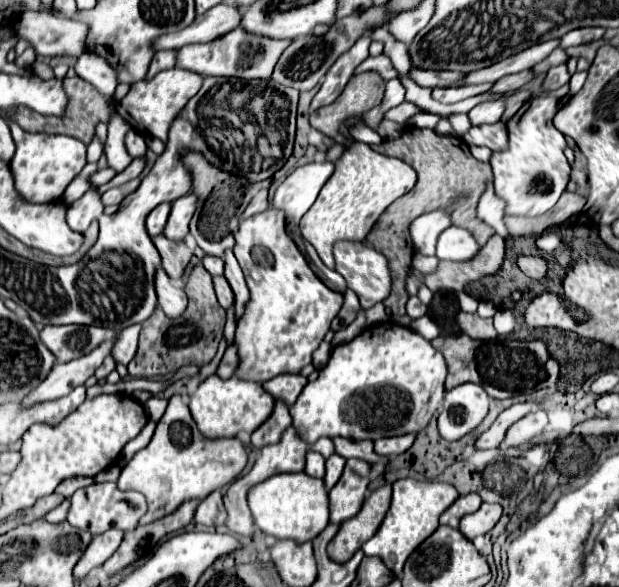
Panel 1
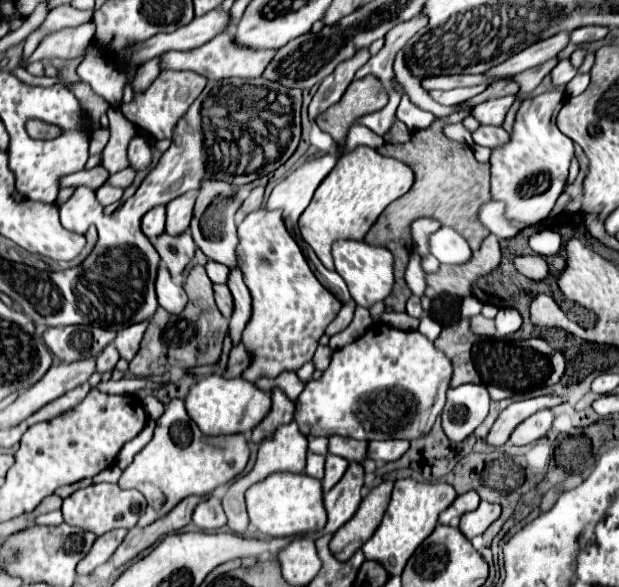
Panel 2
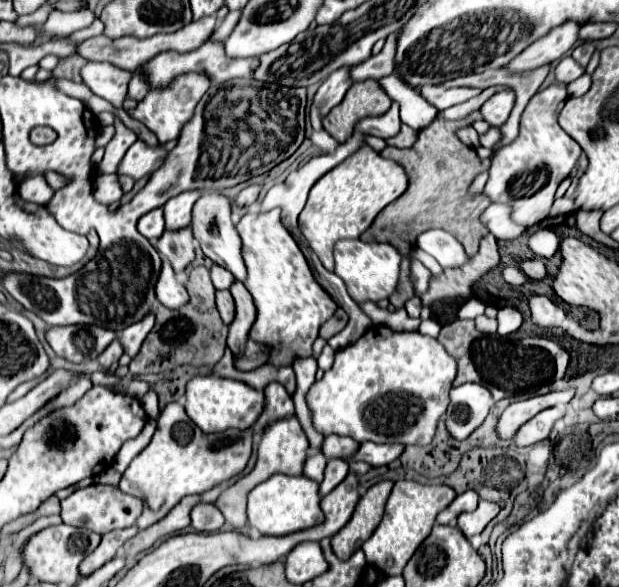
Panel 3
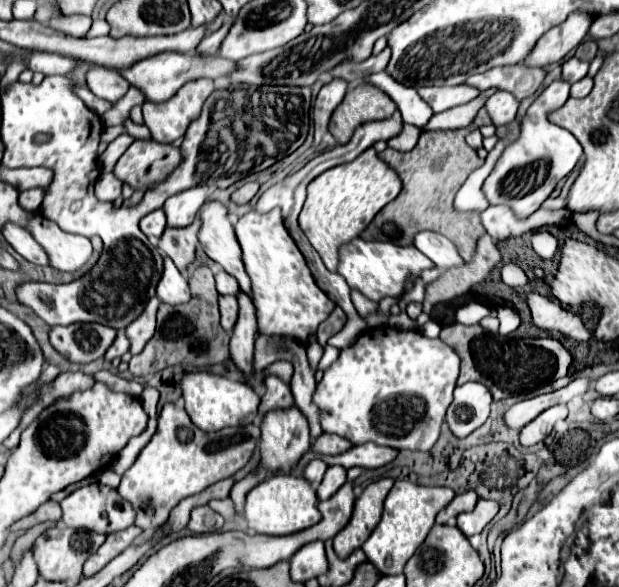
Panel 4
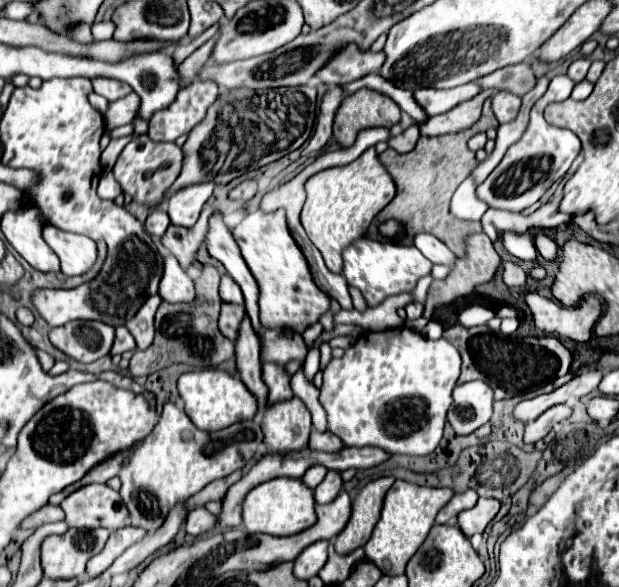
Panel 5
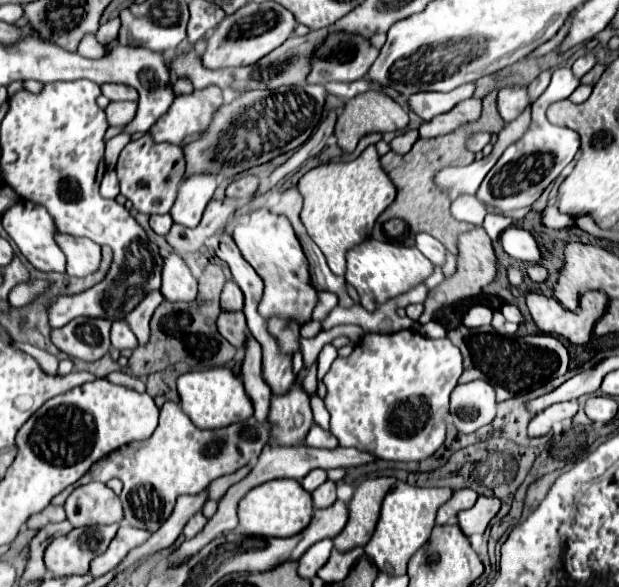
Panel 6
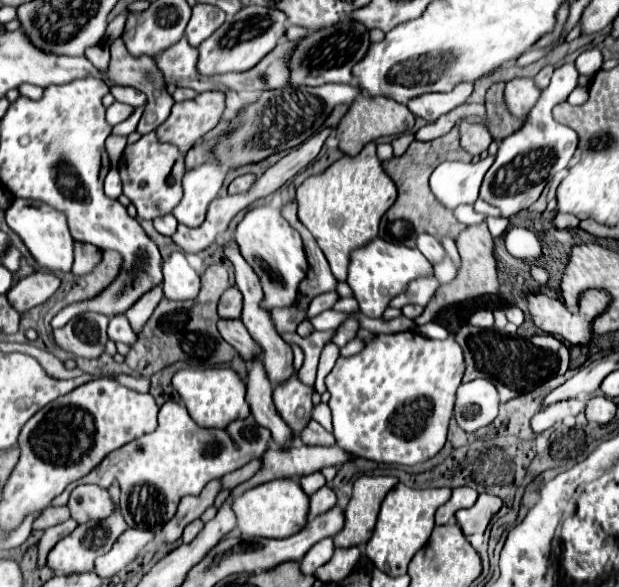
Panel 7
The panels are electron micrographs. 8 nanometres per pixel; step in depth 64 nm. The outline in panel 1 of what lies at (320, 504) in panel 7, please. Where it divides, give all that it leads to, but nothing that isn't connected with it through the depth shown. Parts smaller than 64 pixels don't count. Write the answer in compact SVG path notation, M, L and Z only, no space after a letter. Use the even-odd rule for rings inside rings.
M332 454L328 460L326 460L326 476L324 476L324 484L328 490L334 488L334 484L340 480L342 476L342 470L346 466L346 460L338 454Z

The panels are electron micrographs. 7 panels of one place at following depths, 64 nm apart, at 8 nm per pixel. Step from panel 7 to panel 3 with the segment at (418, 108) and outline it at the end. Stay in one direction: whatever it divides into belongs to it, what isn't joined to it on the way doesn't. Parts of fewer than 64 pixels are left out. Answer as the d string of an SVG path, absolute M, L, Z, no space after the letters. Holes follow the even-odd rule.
M422 86L420 94L438 110L446 110L450 106L462 104L474 96L478 96L482 90L478 88L444 88L444 86Z

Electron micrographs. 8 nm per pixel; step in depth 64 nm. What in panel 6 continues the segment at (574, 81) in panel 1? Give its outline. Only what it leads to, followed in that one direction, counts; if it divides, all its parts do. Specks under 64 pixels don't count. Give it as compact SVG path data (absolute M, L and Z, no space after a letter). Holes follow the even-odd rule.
M580 84L572 94L570 94L570 102L574 102L574 104L582 104L584 100L588 100L588 96L590 96L590 92L592 92L592 86L584 86L584 84Z

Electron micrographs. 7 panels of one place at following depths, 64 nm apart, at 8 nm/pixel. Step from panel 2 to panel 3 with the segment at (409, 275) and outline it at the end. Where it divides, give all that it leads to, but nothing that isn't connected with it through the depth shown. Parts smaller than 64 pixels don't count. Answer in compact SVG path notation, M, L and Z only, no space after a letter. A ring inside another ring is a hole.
M412 264L412 282L414 282L414 290L418 290L418 294L424 294L428 290L428 282L432 278L432 272L428 268L424 268L422 264Z

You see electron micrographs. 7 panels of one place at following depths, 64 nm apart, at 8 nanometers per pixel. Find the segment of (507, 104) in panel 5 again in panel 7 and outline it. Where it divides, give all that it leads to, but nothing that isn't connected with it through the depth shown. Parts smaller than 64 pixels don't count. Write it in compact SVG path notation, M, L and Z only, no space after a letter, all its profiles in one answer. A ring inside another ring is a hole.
M514 78L506 84L506 104L518 118L526 118L532 106L538 102L542 90L532 78Z

